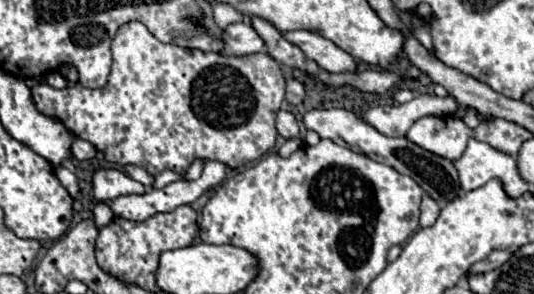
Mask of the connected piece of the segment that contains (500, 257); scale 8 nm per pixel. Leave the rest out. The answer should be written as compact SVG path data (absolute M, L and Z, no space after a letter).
M493 251L487 259L483 259L483 261L475 263L475 265L471 265L471 269L467 271L467 275L465 275L465 277L469 277L469 275L477 275L477 273L493 271L493 269L501 267L509 257L511 257L511 251Z

